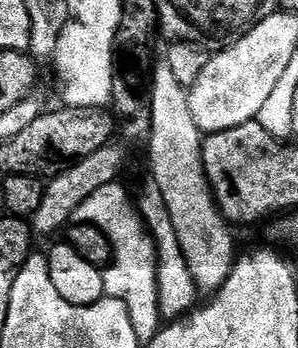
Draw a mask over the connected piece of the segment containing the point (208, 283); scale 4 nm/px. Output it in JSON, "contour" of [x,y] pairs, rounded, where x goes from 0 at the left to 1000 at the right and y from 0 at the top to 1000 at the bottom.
{"contour":[[[554,178],[534,181],[537,190],[520,201],[517,218],[510,207],[510,227],[497,241],[497,284],[503,290],[503,325],[510,328],[510,374],[503,376],[503,397],[497,405],[497,428],[503,425],[503,497],[500,503],[523,523],[527,534],[537,540],[537,552],[550,563],[550,583],[564,592],[564,612],[574,615],[577,647],[587,652],[591,678],[604,695],[604,716],[614,718],[617,750],[631,759],[631,776],[641,779],[641,793],[654,805],[654,822],[668,842],[715,845],[742,828],[745,813],[772,796],[772,779],[785,773],[792,756],[792,721],[785,724],[785,678],[772,664],[779,664],[775,647],[765,641],[755,621],[748,621],[742,603],[732,601],[732,586],[718,578],[718,552],[705,540],[701,523],[691,517],[691,491],[678,474],[678,408],[685,399],[681,382],[664,376],[658,353],[651,353],[644,339],[644,319],[634,313],[634,282],[628,276],[628,256],[614,250],[604,236],[591,230],[577,201],[567,195],[564,184]]]}

